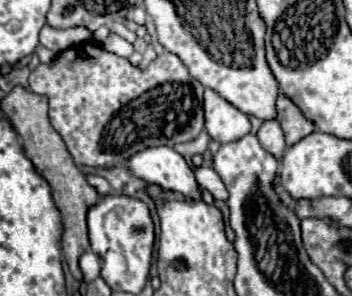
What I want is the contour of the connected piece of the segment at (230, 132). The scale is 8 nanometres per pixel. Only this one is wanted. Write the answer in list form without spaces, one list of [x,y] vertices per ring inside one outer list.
[[[210,88],[204,92],[204,120],[210,138],[220,144],[240,140],[250,132],[248,116]]]

